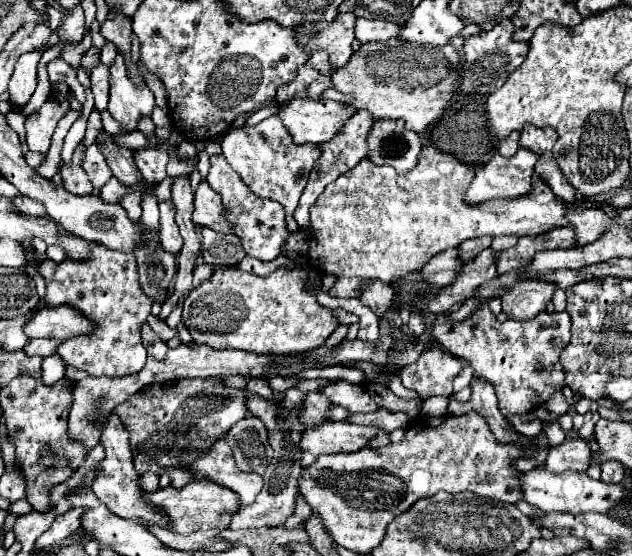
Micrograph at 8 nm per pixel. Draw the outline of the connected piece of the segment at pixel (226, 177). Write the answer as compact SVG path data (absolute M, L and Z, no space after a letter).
M223 154L211 156L211 170L209 170L207 182L221 196L221 202L225 206L223 218L229 224L233 224L235 234L241 238L243 250L249 256L255 256L259 260L277 258L281 254L281 246L287 240L287 224L285 224L283 206L279 206L279 202L265 200L265 198L251 194L251 190L247 190L245 182L239 178L239 174L235 174L235 170L231 170L231 166L227 166L227 160L223 158Z

